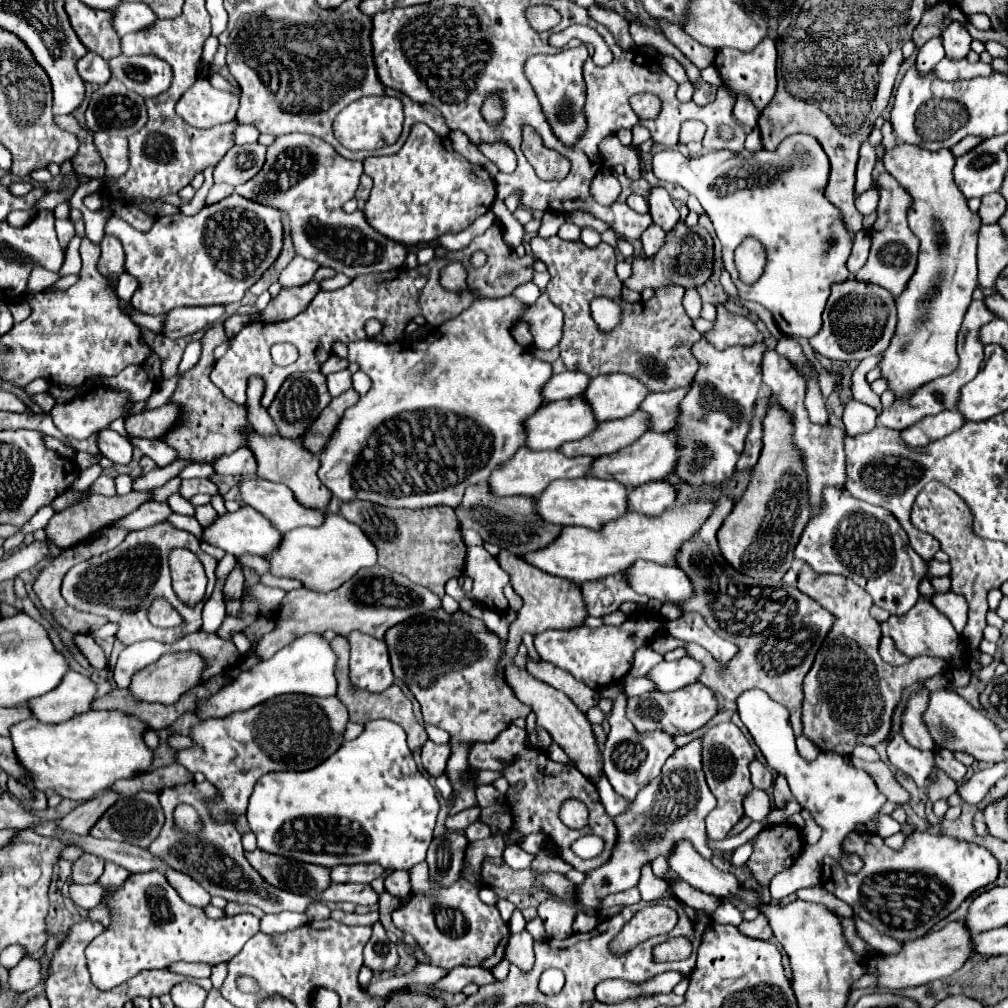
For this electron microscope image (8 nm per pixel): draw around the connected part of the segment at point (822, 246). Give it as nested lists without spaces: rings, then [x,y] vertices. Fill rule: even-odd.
[[[792,134],[780,142],[774,152],[730,152],[718,150],[696,158],[686,158],[678,150],[662,150],[652,158],[652,172],[658,180],[676,182],[688,194],[696,196],[708,218],[714,224],[716,236],[722,242],[724,268],[730,272],[738,296],[748,302],[756,302],[772,312],[782,334],[792,338],[812,338],[822,326],[822,312],[830,296],[830,286],[848,280],[846,258],[850,256],[852,236],[844,232],[844,222],[840,222],[840,212],[824,200],[824,184],[828,182],[828,158],[814,136]],[[746,238],[758,238],[768,250],[768,266],[760,280],[752,286],[740,282],[738,270],[734,266],[734,250]]]

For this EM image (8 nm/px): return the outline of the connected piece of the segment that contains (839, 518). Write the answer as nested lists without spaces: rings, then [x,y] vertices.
[[[828,488],[824,492],[824,516],[810,520],[796,546],[796,558],[808,562],[816,572],[832,572],[852,578],[890,614],[908,612],[920,598],[918,582],[928,576],[926,562],[912,552],[906,532],[884,508],[856,500],[848,492]]]

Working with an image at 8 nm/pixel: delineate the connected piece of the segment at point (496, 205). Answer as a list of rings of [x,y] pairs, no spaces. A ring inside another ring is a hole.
[[[494,200],[490,210],[498,216],[498,220],[502,222],[504,226],[504,240],[510,248],[518,248],[522,244],[522,238],[524,238],[524,228],[522,224],[512,216],[512,212],[504,206],[502,200]]]

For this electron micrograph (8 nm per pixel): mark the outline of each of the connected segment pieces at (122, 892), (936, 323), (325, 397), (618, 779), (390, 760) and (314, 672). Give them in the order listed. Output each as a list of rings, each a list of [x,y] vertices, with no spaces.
[[[146,872],[146,874],[130,874],[126,882],[120,888],[104,888],[102,884],[72,884],[70,886],[70,898],[80,908],[96,908],[98,904],[104,904],[110,908],[112,922],[104,932],[98,936],[98,942],[92,942],[86,948],[88,968],[92,974],[92,982],[100,990],[110,990],[130,978],[134,978],[144,968],[168,968],[174,962],[206,962],[210,966],[218,962],[226,962],[236,952],[242,950],[242,946],[260,930],[260,920],[252,914],[238,914],[232,918],[212,920],[204,914],[204,908],[196,908],[186,904],[178,892],[168,884],[166,876],[162,872]]]
[[[900,142],[892,150],[884,152],[884,166],[912,198],[912,206],[908,208],[908,220],[910,220],[910,230],[920,240],[916,272],[908,280],[904,292],[896,298],[896,308],[898,308],[896,332],[890,340],[890,346],[882,352],[882,360],[878,364],[880,378],[886,380],[888,390],[892,390],[898,400],[908,400],[920,386],[954,372],[958,366],[956,336],[964,320],[964,314],[968,310],[968,304],[972,302],[972,292],[978,286],[976,242],[978,242],[978,228],[982,222],[976,212],[970,212],[966,198],[952,182],[954,156],[950,150],[942,148],[938,152],[930,152],[920,146]]]
[[[298,372],[298,374],[292,374],[282,384],[282,388],[276,394],[276,398],[268,406],[268,414],[272,416],[280,436],[292,438],[292,440],[302,440],[302,436],[310,428],[310,424],[320,416],[320,412],[330,404],[330,400],[332,398],[328,394],[326,376],[324,374],[320,374],[320,372]]]
[[[614,684],[610,688],[602,690],[602,698],[614,700],[614,708],[612,708],[612,714],[608,718],[610,720],[610,732],[608,732],[606,750],[604,750],[604,772],[606,772],[612,788],[620,796],[634,800],[638,790],[642,790],[646,784],[650,784],[650,780],[654,780],[660,774],[662,764],[666,762],[668,756],[672,756],[676,752],[678,746],[674,744],[674,738],[670,734],[666,734],[664,730],[638,732],[634,728],[634,724],[626,718],[626,698],[620,694],[620,690]]]
[[[372,720],[356,740],[344,742],[338,752],[316,768],[306,772],[264,774],[254,786],[246,816],[250,830],[256,834],[258,848],[270,854],[328,868],[378,862],[382,868],[410,870],[426,858],[438,810],[436,788],[418,770],[406,746],[404,728],[390,720]]]
[[[304,634],[278,650],[270,660],[258,662],[252,670],[242,672],[232,684],[224,686],[218,694],[208,700],[198,702],[198,718],[224,718],[232,712],[248,710],[256,704],[262,704],[268,698],[280,694],[308,694],[308,696],[334,696],[336,678],[334,678],[336,654],[330,648],[330,642],[322,634]]]

